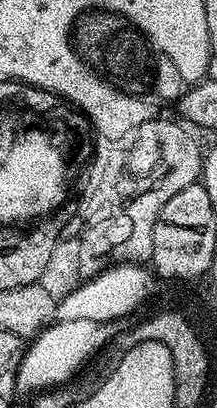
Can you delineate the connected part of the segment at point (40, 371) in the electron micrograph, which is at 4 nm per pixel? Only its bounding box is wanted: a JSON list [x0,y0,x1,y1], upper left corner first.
[16,319,124,392]

